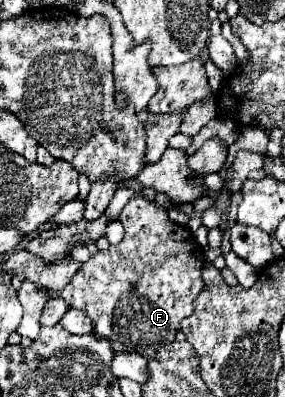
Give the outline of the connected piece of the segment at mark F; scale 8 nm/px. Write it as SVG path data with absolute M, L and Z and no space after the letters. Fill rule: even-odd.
M136 197L126 203L120 213L120 223L124 225L126 233L124 239L118 245L110 245L110 251L106 251L104 257L100 251L92 255L90 261L76 271L72 281L60 293L50 291L48 297L60 295L70 307L86 311L94 323L94 335L110 341L112 351L138 353L150 359L162 345L174 341L176 333L180 331L180 321L190 317L192 301L204 289L204 281L200 277L204 253L190 229L176 225L164 207L158 207L144 197Z

